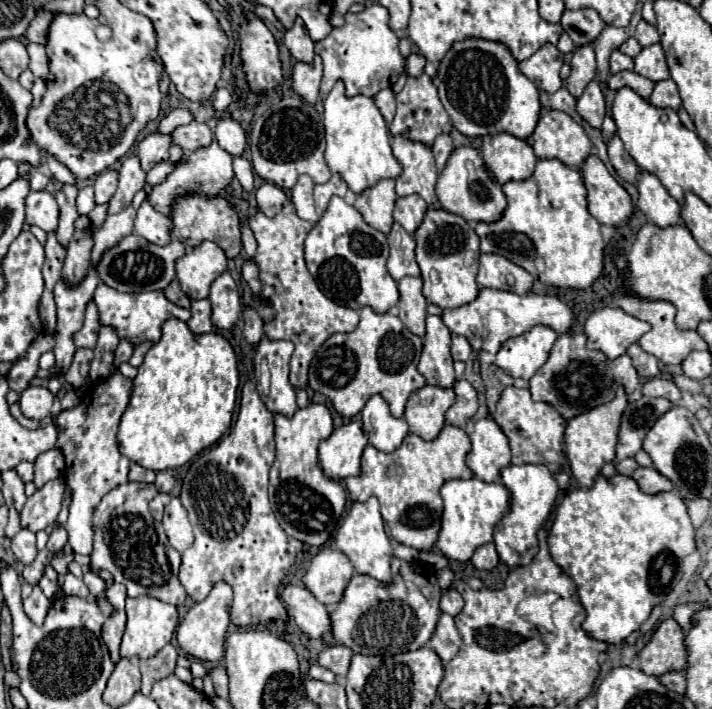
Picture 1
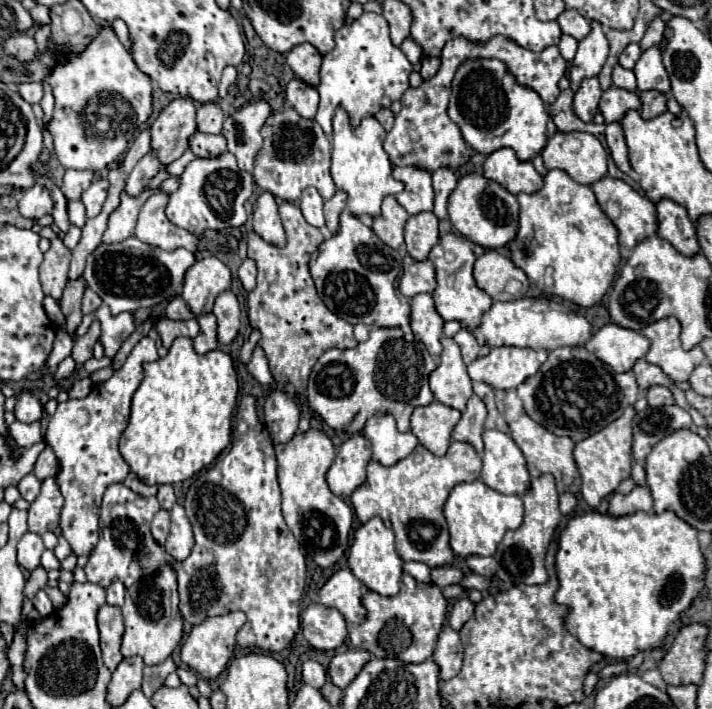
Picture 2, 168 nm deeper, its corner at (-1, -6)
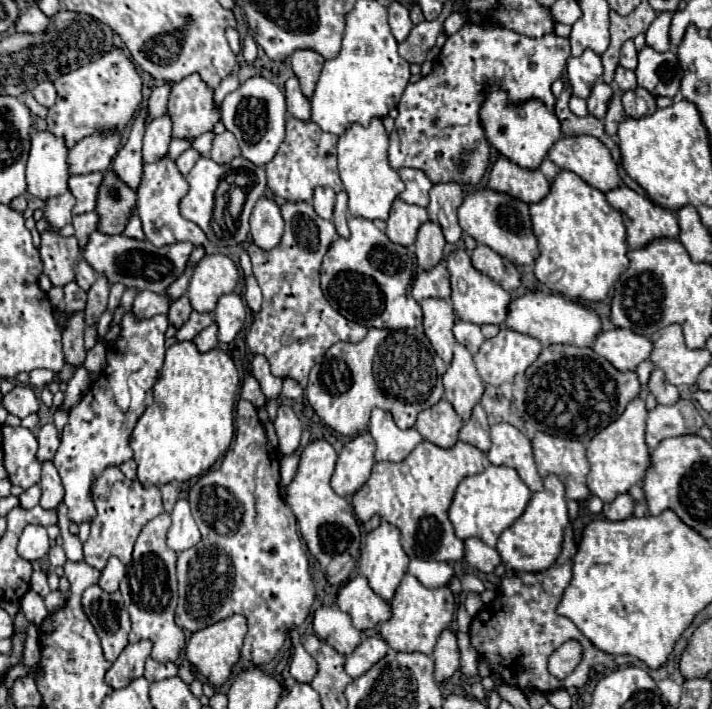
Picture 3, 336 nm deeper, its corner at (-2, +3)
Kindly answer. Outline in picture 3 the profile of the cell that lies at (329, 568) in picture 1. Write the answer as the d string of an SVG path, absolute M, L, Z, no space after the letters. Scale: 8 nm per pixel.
M354 576L342 584L336 596L336 604L340 610L352 616L352 624L358 630L376 628L378 622L390 618L388 602L368 586L364 576Z

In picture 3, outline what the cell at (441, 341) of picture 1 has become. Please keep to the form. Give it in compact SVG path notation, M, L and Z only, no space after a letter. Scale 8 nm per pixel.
M462 344L454 346L454 356L452 362L448 364L442 382L444 382L444 398L454 406L458 416L466 420L474 404L480 402L484 390L484 382L478 376L476 366L472 362L472 354L466 350L466 346Z

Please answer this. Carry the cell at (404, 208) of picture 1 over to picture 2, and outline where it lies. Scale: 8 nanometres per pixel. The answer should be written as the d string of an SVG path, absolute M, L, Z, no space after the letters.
M431 211L409 217L405 225L405 247L413 259L425 261L429 251L437 245L439 239L437 225L439 221Z

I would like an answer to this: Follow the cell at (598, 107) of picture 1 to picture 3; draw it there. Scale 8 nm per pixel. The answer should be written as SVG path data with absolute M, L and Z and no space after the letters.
M584 50L584 54L578 58L568 58L568 80L574 96L588 98L600 76L602 60L592 50Z

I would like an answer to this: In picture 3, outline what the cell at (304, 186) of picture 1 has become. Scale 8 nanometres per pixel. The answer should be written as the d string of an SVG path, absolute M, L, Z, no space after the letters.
M316 188L312 206L320 218L330 220L332 218L332 208L334 208L334 190L330 188Z

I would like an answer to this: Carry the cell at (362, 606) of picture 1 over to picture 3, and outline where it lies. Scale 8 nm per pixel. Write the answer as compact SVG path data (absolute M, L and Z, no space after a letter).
M408 572L402 578L394 598L390 600L390 610L392 610L390 620L380 622L376 626L378 634L388 642L388 646L400 652L422 652L430 656L440 632L454 618L454 594L446 586L426 588Z

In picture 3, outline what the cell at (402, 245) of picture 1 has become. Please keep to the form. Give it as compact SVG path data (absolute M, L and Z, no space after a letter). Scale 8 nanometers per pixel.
M442 260L432 270L422 270L414 274L412 282L412 296L420 302L422 298L436 296L436 298L448 298L450 296L450 280L448 280L446 262Z

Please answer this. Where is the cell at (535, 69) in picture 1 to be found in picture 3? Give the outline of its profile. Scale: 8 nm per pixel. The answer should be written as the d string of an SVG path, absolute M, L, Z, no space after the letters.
M466 22L460 32L446 38L440 56L434 62L434 68L428 76L422 76L418 82L408 84L400 104L398 104L398 118L396 126L390 134L388 158L392 168L418 168L424 170L432 182L462 182L462 184L478 184L482 174L488 168L490 146L484 140L478 108L484 98L484 88L490 84L500 84L506 92L510 102L520 104L528 98L538 98L546 104L546 108L554 110L554 94L550 90L552 82L558 80L566 68L566 60L570 58L570 42L568 38L560 38L556 34L546 34L546 38L526 38L522 34L514 34L512 30L498 28L498 26L482 26L474 22Z

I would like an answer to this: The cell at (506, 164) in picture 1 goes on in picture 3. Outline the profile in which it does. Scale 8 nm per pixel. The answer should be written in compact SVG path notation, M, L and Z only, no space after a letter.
M500 156L494 162L494 166L490 170L488 186L492 190L510 194L526 204L542 200L550 190L548 180L544 178L544 174L538 168L536 170L520 168L518 164L514 164L512 160L508 160L504 156Z

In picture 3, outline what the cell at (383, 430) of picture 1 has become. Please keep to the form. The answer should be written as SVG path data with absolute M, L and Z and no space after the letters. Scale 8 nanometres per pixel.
M380 408L372 410L368 432L376 442L376 460L386 462L402 462L424 440L416 428L400 430L392 414Z

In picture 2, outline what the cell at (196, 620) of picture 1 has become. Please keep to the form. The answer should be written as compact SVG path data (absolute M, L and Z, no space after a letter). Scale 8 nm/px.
M231 611L229 615L205 619L201 625L193 627L191 633L189 633L189 637L185 639L183 649L181 649L181 661L185 665L189 665L193 671L197 671L201 677L205 677L205 679L217 679L225 671L227 663L233 657L235 635L243 627L243 623L245 623L245 615L241 611Z

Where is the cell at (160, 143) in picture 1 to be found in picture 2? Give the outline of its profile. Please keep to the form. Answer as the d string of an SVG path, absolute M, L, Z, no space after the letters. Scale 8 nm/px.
M179 97L179 99L173 99L151 125L151 147L159 153L161 165L173 163L189 149L189 137L193 137L197 133L195 113L197 113L195 103L189 97Z

